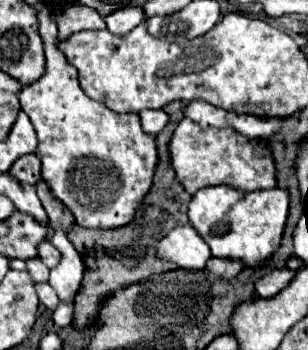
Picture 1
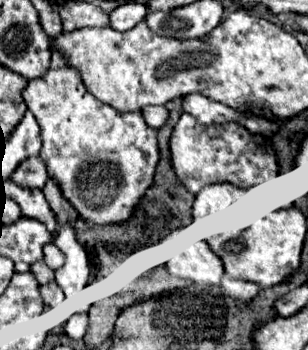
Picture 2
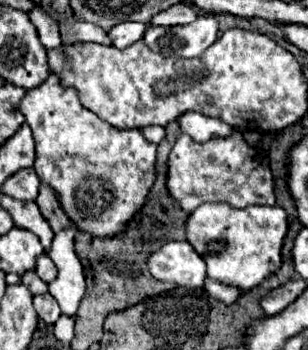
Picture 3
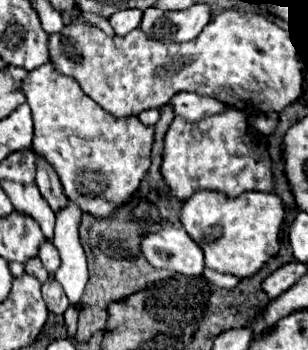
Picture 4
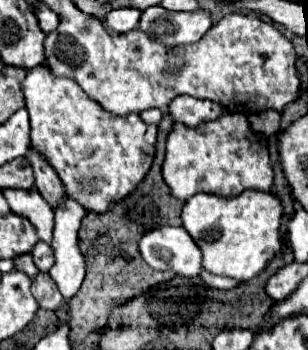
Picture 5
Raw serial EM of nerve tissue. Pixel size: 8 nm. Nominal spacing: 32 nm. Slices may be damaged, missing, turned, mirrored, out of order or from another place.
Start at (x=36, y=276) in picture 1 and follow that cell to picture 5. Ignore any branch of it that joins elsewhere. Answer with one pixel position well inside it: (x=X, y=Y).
(x=24, y=263)

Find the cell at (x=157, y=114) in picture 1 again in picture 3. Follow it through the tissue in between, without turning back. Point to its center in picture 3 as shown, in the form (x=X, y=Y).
(x=155, y=135)

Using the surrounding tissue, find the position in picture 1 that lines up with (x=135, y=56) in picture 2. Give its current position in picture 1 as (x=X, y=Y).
(x=132, y=59)

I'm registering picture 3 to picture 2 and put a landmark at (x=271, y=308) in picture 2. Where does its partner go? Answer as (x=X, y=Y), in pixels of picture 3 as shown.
(x=254, y=305)

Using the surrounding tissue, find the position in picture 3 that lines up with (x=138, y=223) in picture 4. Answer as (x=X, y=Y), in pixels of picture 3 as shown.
(x=140, y=237)

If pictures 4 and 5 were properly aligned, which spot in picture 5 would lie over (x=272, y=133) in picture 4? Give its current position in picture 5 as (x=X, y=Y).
(x=271, y=133)

